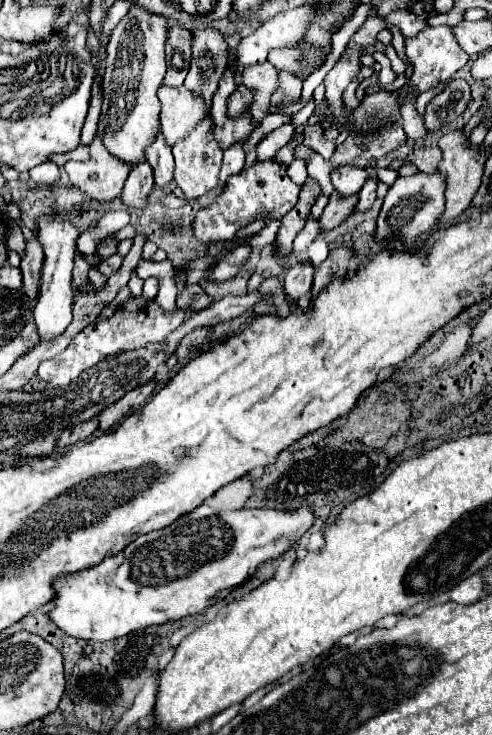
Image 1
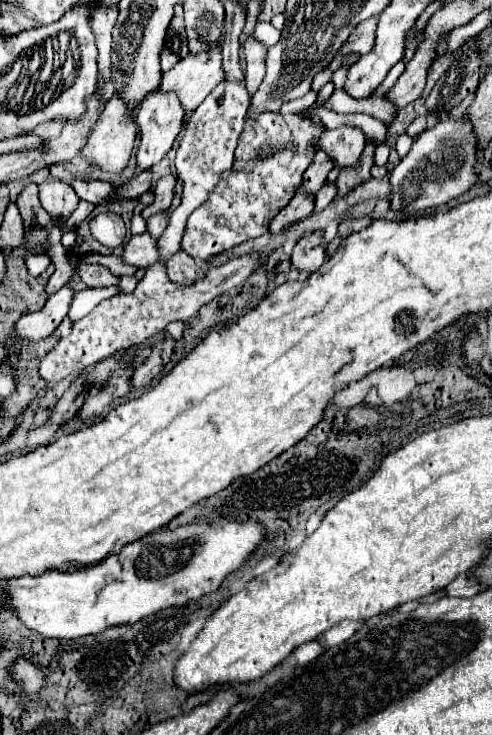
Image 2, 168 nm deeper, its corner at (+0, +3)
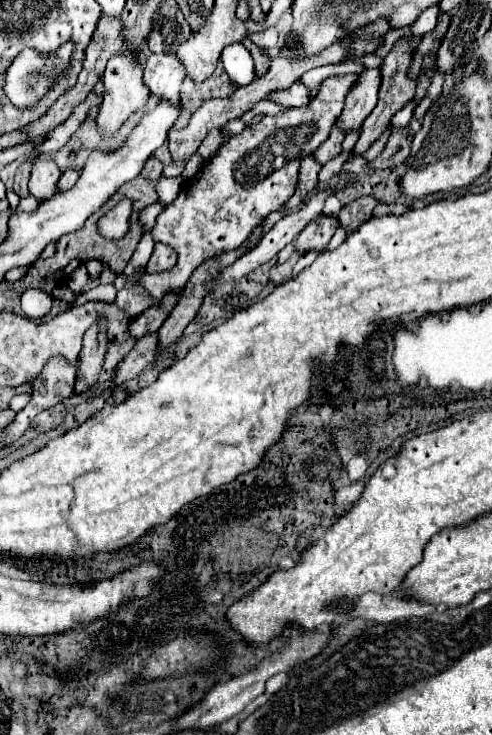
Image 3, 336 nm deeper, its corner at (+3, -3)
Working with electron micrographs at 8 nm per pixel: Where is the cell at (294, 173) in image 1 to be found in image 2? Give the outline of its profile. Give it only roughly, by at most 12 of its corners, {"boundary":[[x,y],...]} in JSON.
{"boundary":[[348,125],[328,129],[312,147],[340,169],[356,167],[366,139]]}

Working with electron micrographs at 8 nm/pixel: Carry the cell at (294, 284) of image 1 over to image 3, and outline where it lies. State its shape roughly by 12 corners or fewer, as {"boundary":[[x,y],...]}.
{"boundary":[[329,215],[311,221],[295,241],[299,253],[323,251],[339,221]]}

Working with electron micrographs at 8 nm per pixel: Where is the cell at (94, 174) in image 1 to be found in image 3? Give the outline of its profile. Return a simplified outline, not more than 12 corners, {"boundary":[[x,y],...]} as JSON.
{"boundary":[[139,53],[107,61],[99,129],[115,133],[133,111],[145,107]]}

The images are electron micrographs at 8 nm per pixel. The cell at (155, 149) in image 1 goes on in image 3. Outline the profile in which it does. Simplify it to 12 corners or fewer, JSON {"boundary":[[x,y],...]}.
{"boundary":[[153,53],[143,79],[159,99],[177,99],[185,67],[173,53]]}

